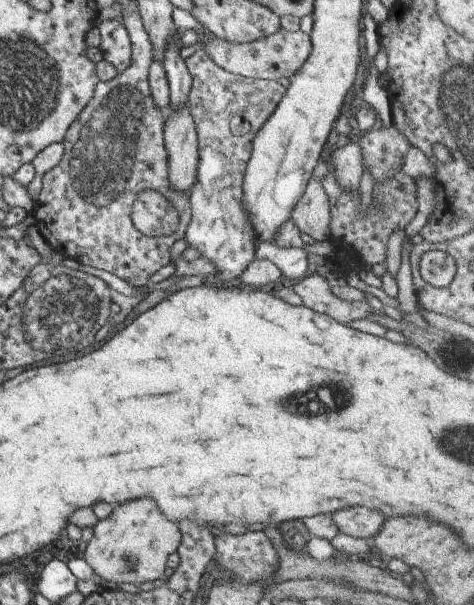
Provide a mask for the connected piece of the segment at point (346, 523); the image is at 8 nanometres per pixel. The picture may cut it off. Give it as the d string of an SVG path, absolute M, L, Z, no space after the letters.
M365 507L337 510L329 515L340 533L367 541L382 528L386 520L379 511L369 511Z

